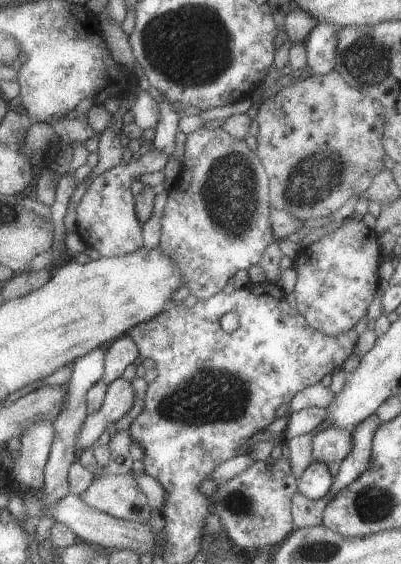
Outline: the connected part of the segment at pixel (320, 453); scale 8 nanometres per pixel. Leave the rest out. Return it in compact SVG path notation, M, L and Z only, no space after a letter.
M331 427L315 436L315 458L319 462L343 462L355 450L355 435L345 428Z

